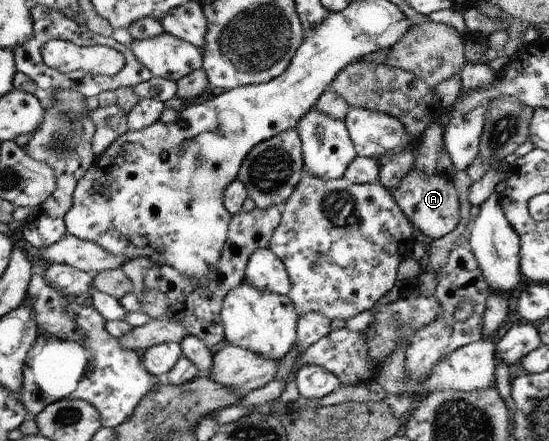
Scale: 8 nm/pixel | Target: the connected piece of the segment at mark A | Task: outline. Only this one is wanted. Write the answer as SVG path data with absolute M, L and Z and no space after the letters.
M410 169L398 189L390 191L398 207L402 209L408 221L430 239L437 240L449 234L455 235L462 228L462 217L458 192L452 182L451 174L427 176Z

